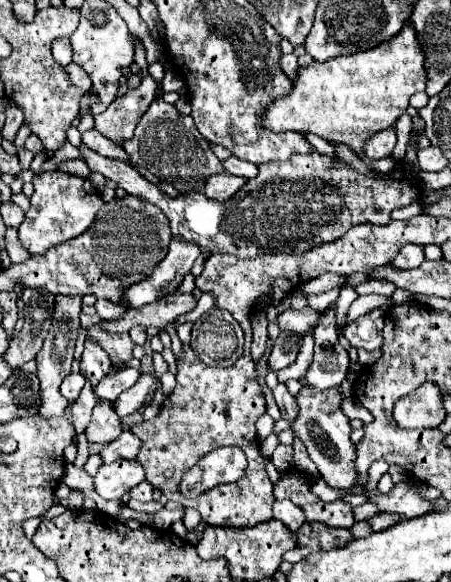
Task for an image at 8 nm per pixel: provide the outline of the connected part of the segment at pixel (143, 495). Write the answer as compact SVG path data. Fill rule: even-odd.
M142 481L140 485L136 485L132 491L130 491L130 499L138 499L138 501L152 501L152 485Z

